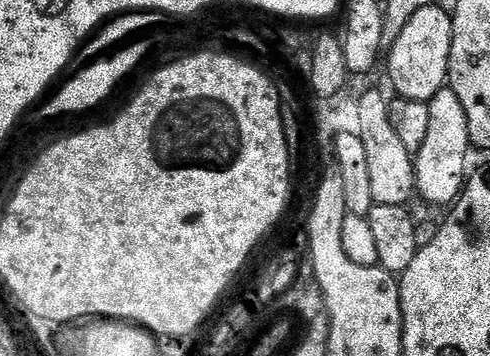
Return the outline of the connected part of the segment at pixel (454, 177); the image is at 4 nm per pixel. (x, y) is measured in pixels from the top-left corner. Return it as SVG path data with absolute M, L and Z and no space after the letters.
M451 87L440 90L427 104L429 130L414 157L415 186L418 195L424 196L431 204L454 205L459 199L465 177L468 175L467 155L473 152L473 141L469 138L469 118L465 118L465 106Z

